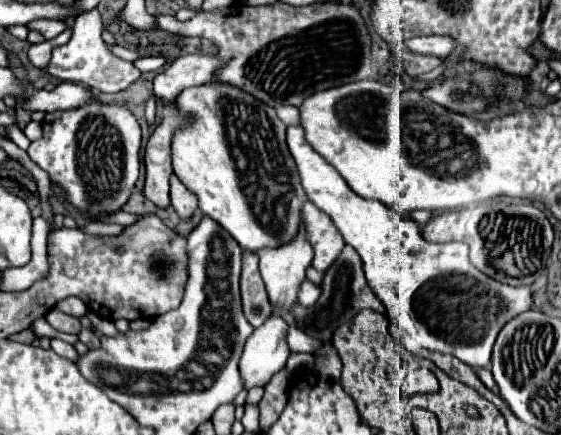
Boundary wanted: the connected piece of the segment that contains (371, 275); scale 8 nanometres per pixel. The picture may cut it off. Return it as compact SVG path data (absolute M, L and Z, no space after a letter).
M287 126L287 146L297 164L307 200L311 200L321 212L325 212L341 232L343 240L357 250L357 254L363 260L363 272L365 272L367 284L371 286L375 296L385 304L389 318L399 322L403 330L409 330L413 326L419 336L417 340L423 348L437 350L443 354L453 354L461 362L469 364L471 368L489 368L491 350L499 330L513 316L529 308L529 292L521 288L515 292L515 288L495 282L493 278L485 276L475 266L471 266L467 258L467 246L463 242L445 242L445 244L425 242L417 222L413 222L411 218L399 216L395 210L391 210L389 206L383 206L381 202L359 198L337 174L337 170L331 164L327 164L323 156L311 150L311 146L303 138L301 126Z

